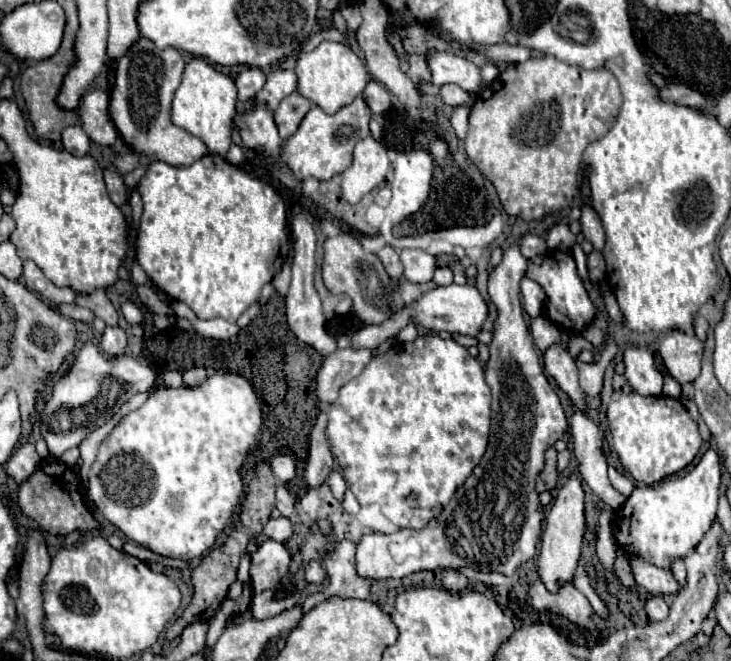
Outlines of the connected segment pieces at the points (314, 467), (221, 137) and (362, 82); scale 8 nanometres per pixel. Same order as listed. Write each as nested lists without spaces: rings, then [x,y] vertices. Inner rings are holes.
[[[325,409],[319,411],[317,415],[317,423],[311,431],[311,443],[309,443],[309,457],[305,463],[305,483],[311,489],[317,489],[325,483],[327,475],[331,473],[333,467],[333,455],[329,451],[329,443],[325,437],[325,423],[327,423],[327,415]]]
[[[195,57],[185,65],[183,81],[173,97],[171,121],[199,137],[209,153],[225,157],[231,147],[231,121],[237,115],[237,87],[231,77],[215,71],[205,59]]]
[[[323,41],[319,47],[315,47],[311,53],[305,53],[299,57],[295,65],[295,73],[299,77],[297,91],[319,105],[325,113],[335,113],[343,105],[351,103],[361,91],[365,91],[369,83],[369,73],[365,69],[365,63],[343,43]]]

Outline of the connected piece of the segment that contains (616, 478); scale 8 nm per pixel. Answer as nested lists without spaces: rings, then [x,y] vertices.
[[[609,467],[609,479],[611,479],[611,485],[615,489],[623,489],[623,492],[628,491],[628,496],[632,493],[633,483],[625,475],[621,475],[620,472],[615,471],[613,467]]]

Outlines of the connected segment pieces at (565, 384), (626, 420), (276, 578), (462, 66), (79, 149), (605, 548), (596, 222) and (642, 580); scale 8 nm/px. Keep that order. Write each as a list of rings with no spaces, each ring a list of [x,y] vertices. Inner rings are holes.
[[[553,345],[543,353],[543,365],[545,365],[545,371],[557,381],[561,391],[569,395],[569,399],[575,403],[575,407],[579,407],[583,413],[587,413],[589,407],[585,403],[585,393],[577,381],[577,365],[569,357],[569,353],[561,345]]]
[[[613,393],[607,421],[613,435],[613,447],[621,465],[635,477],[637,483],[653,485],[663,477],[685,469],[701,447],[701,435],[697,423],[687,413],[685,405],[665,395],[641,397],[635,393]]]
[[[265,541],[259,545],[257,553],[251,559],[251,589],[253,593],[261,593],[265,589],[273,589],[287,573],[289,573],[291,555],[277,541]]]
[[[433,51],[425,55],[427,69],[431,73],[433,83],[445,85],[445,83],[457,83],[465,91],[479,91],[481,89],[481,77],[479,67],[455,53],[441,53]]]
[[[69,125],[69,127],[65,127],[65,131],[61,135],[61,143],[73,155],[87,155],[89,147],[91,147],[91,139],[81,129],[81,125]]]
[[[611,511],[599,513],[599,539],[597,539],[597,557],[599,563],[603,565],[603,569],[609,575],[615,575],[615,557],[617,557],[617,547],[615,547],[615,539],[613,539],[613,531],[611,531]]]
[[[583,205],[579,221],[581,221],[581,229],[583,229],[585,239],[591,241],[591,245],[593,245],[595,251],[601,251],[603,245],[605,245],[605,231],[603,231],[601,219],[595,213],[595,209],[589,207],[589,205]]]
[[[639,557],[631,559],[631,571],[637,585],[645,591],[645,599],[649,599],[649,595],[675,595],[681,589],[671,571],[645,563]]]

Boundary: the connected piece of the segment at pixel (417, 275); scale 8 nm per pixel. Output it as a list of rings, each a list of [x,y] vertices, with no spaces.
[[[403,249],[401,251],[401,263],[405,267],[405,277],[411,283],[427,283],[433,279],[433,273],[437,269],[435,257],[421,251],[421,249]]]

